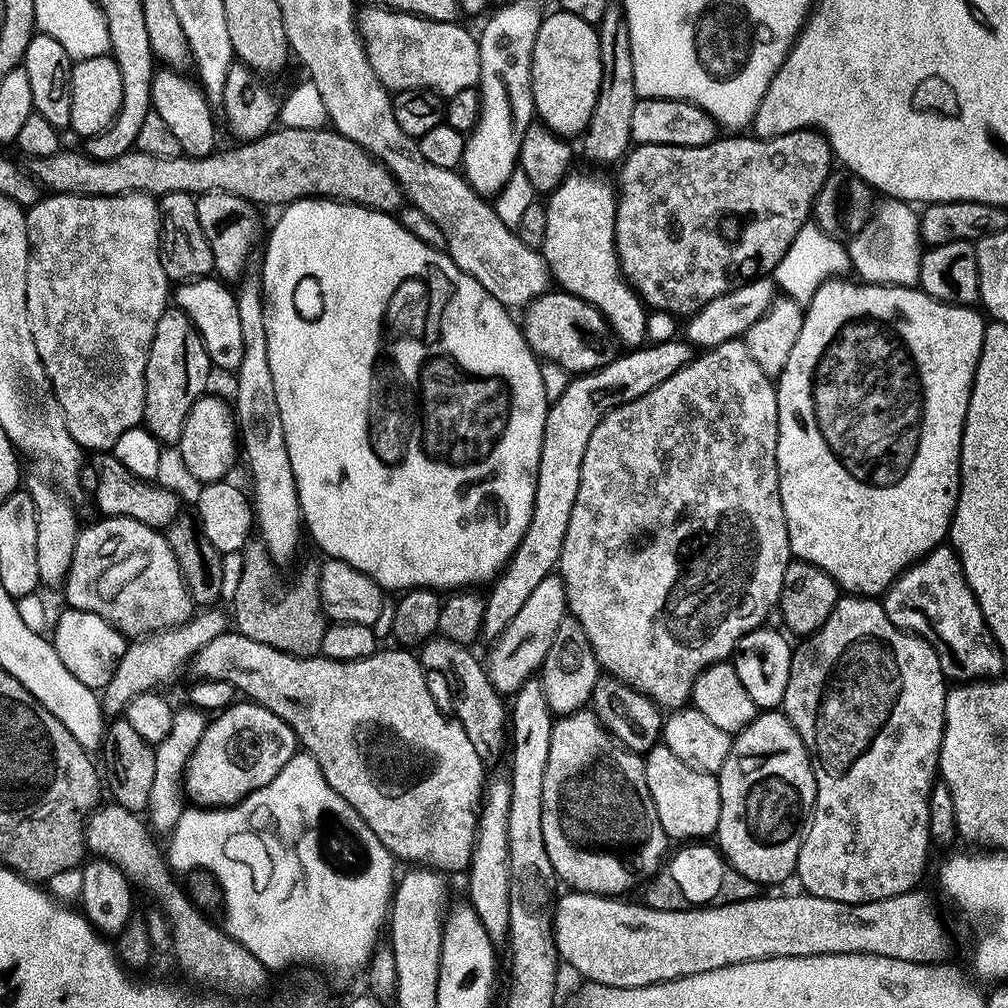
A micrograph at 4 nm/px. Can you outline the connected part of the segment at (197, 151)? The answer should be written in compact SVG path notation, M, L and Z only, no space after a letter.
M167 66L161 67L152 80L152 112L168 127L170 135L176 139L181 153L194 158L211 156L217 151L216 120L212 117L213 105L205 95L203 87L191 84L185 73Z

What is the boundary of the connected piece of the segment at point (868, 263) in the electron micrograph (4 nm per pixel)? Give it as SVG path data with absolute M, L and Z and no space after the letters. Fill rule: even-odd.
M887 199L873 209L867 223L847 241L849 265L863 283L912 288L919 285L921 258L920 215L907 201Z

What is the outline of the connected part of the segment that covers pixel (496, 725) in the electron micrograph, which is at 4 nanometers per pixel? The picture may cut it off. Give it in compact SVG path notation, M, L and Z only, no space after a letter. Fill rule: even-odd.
M433 636L426 640L418 652L418 659L423 667L431 673L438 673L450 682L455 689L454 700L451 711L466 734L469 735L470 742L475 750L487 757L496 755L506 742L506 727L508 724L508 710L501 693L489 682L488 673L476 660L475 656L467 645L462 645L456 641L441 636Z

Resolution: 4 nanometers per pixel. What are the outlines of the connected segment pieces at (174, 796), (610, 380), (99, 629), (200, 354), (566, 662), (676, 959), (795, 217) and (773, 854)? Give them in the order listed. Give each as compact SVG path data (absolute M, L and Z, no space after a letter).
M191 706L183 707L177 707L174 711L174 722L170 726L170 734L166 734L166 738L160 744L155 745L154 782L150 785L150 802L146 809L146 816L157 833L160 831L164 834L171 834L176 828L178 818L184 813L186 807L184 771L206 727L205 713L201 709Z
M687 339L650 344L625 351L606 366L569 379L562 396L549 403L530 526L508 564L493 581L490 594L487 593L481 631L485 639L488 637L489 640L494 640L500 636L510 619L518 614L519 607L526 602L534 587L538 586L544 577L551 575L559 565L562 542L566 538L566 526L570 526L570 510L574 510L574 498L578 498L578 478L582 478L582 454L586 454L586 442L590 442L594 426L602 422L602 418L611 408L642 398L642 394L666 382L666 378L682 370L694 359L693 345L689 344Z
M68 608L57 618L56 629L50 632L50 639L58 658L62 658L62 666L66 666L66 670L70 670L78 682L93 690L106 687L129 646L126 637L114 626L110 626L106 618L98 618L98 614L77 608Z
M178 307L165 308L162 318L158 318L158 326L154 326L154 342L150 342L150 354L146 358L142 421L143 427L161 445L179 445L183 423L196 400L205 395L208 375L213 372L212 359L206 354L194 322Z
M571 614L565 616L562 622L558 622L554 642L550 642L550 650L546 650L544 665L538 673L540 685L546 690L546 702L552 713L557 717L566 718L572 712L581 711L591 701L594 682L598 682L600 675L600 663L590 646L590 638L586 638L582 622L578 622Z
M575 890L565 891L565 896L561 895L554 904L554 915L552 918L552 930L556 938L556 951L559 959L564 960L573 968L576 972L581 972L585 977L585 981L593 984L605 984L611 988L645 988L651 984L664 984L667 980L681 980L684 976L693 976L694 974L702 974L703 972L713 972L719 968L729 968L731 964L741 964L747 960L769 960L775 956L821 956L826 952L873 952L875 956L889 956L890 958L898 958L899 960L912 960L916 964L935 964L937 962L944 962L949 959L948 947L951 946L952 940L948 937L948 928L944 925L944 920L940 917L940 912L936 909L936 904L932 901L932 896L928 892L920 892L921 890L913 890L910 892L903 892L897 896L891 896L885 900L871 900L870 902L862 902L861 904L847 904L846 902L834 902L830 898L818 898L817 896L809 896L807 894L799 894L800 896L756 896L753 900L740 900L737 904L724 904L725 902L717 903L715 906L701 906L698 908L685 908L683 910L654 910L649 908L647 904L643 902L637 902L637 904L627 904L627 899L613 898L610 896L596 896L592 892L577 892Z
M799 128L790 134L775 136L762 140L752 134L728 134L718 138L706 146L650 146L635 145L623 157L620 168L620 184L616 194L616 256L620 260L620 273L632 285L649 309L657 308L660 312L688 312L695 314L705 308L714 298L741 288L750 280L755 280L761 274L775 273L778 262L786 254L786 250L794 242L798 230L809 223L814 212L816 195L822 190L834 168L832 148L823 132L811 128Z
M761 711L745 728L733 735L730 754L726 754L726 762L722 762L718 779L720 782L720 813L718 814L718 826L714 833L714 840L719 847L721 856L728 861L731 871L735 875L737 872L738 875L745 876L748 880L753 880L756 884L780 884L783 880L788 879L791 881L796 870L800 847L804 841L806 825L811 817L812 808L816 804L816 779L812 769L812 757L808 755L798 730L794 730L794 726L788 721L788 717L784 715L783 711Z

